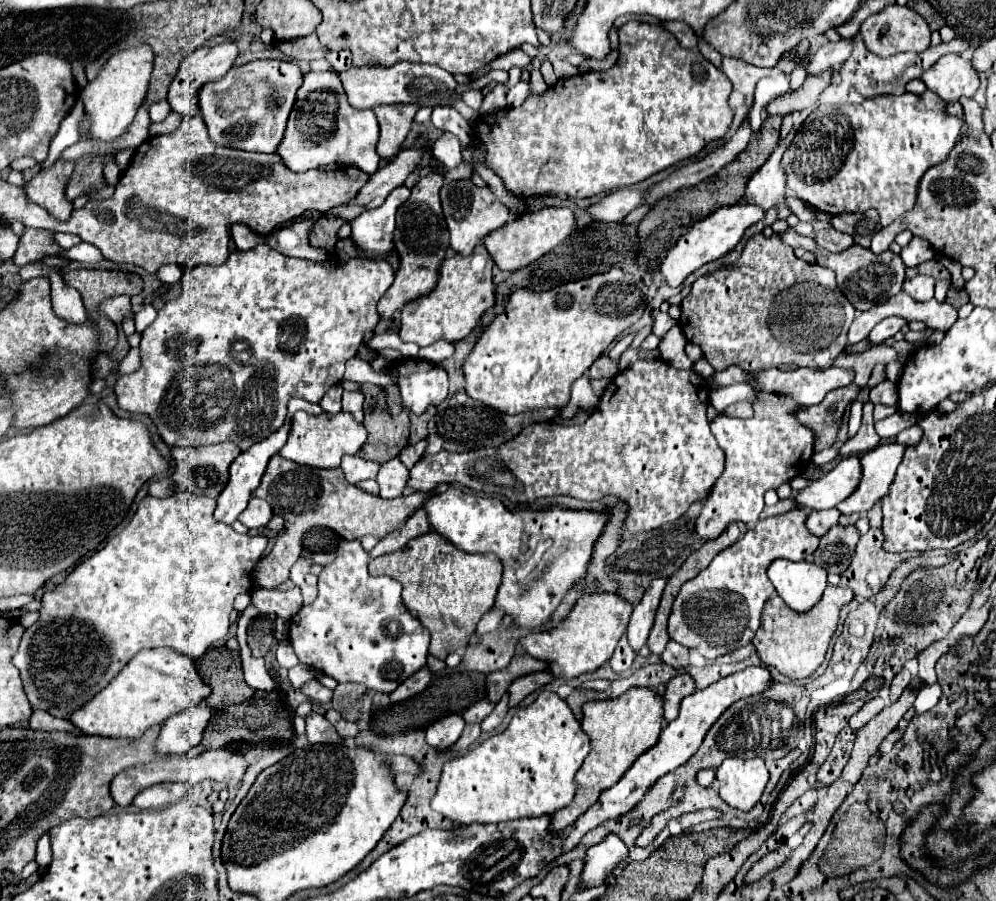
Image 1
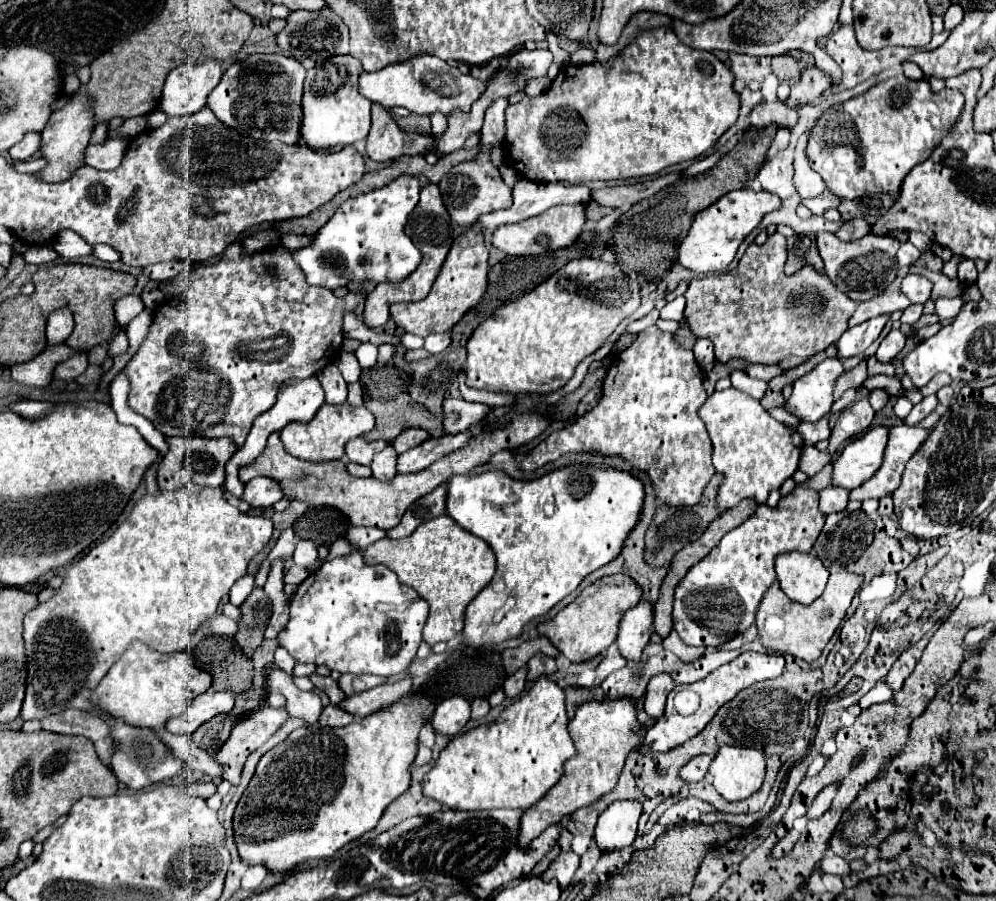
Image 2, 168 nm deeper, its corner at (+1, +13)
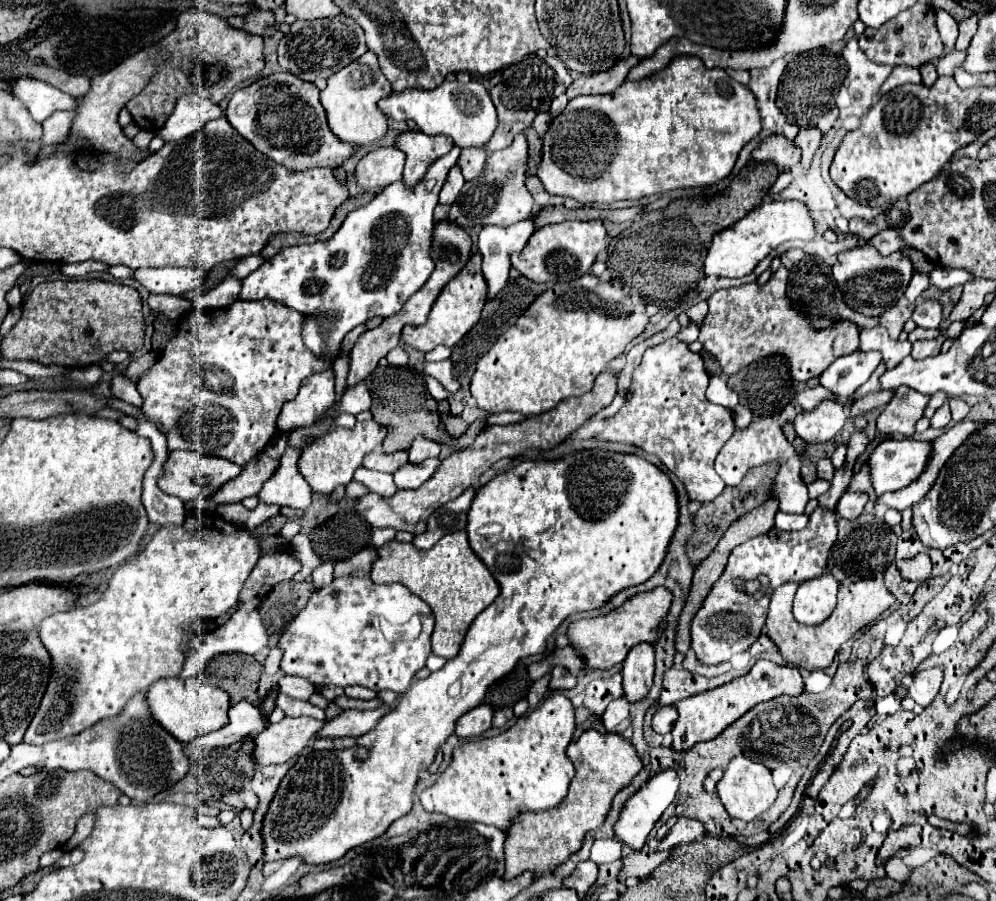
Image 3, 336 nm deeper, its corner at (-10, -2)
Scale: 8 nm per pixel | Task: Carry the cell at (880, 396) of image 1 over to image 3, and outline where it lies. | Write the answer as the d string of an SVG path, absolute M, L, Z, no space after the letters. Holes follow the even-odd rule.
M944 392L934 394L934 396L930 398L930 402L928 402L926 410L924 410L924 416L926 416L926 418L932 418L932 416L934 416L934 412L936 412L944 402L946 402L946 394L944 394Z

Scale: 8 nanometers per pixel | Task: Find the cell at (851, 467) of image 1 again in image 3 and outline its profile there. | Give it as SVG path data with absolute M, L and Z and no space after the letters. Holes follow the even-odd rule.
M912 438L880 442L868 460L876 494L900 490L918 480L930 456L932 442L918 442Z

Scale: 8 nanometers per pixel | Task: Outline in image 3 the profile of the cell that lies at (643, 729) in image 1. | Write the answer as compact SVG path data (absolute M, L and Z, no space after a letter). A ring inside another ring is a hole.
M586 730L568 746L566 754L576 768L576 774L570 782L570 792L556 808L522 812L512 818L504 842L504 880L512 880L522 872L532 872L536 878L546 872L554 872L580 850L586 832L598 828L606 820L616 792L630 784L630 780L642 770L642 762L636 756L634 746L622 736L610 732L600 734L596 730Z

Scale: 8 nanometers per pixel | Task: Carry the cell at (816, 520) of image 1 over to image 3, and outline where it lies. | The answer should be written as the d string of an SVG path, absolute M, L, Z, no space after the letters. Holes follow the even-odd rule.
M846 492L846 494L840 498L836 512L838 512L842 518L854 520L854 518L858 518L858 516L862 514L866 502L868 502L868 494L866 494L866 492Z

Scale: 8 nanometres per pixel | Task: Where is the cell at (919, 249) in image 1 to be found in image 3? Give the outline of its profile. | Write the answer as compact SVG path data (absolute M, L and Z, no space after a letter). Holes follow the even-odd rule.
M914 274L912 276L912 280L910 280L910 284L908 284L908 288L906 288L906 292L904 292L904 296L906 296L906 300L908 300L908 304L914 304L916 300L918 300L918 296L924 292L928 288L928 276L926 274Z

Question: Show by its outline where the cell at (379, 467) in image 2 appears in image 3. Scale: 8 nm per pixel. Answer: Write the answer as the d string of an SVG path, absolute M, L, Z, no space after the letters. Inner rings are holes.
M358 468L354 472L354 480L362 482L370 492L376 492L380 496L392 496L396 492L392 474L384 474L384 472L376 472L376 470L366 470L366 468Z

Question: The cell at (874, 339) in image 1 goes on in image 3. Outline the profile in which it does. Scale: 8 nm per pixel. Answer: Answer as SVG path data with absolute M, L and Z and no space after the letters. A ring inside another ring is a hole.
M852 352L832 362L820 376L820 384L836 398L848 400L876 370L882 356L880 352Z

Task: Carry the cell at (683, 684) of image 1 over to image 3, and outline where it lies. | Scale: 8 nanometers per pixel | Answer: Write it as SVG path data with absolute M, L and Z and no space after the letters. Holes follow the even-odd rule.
M662 706L662 708L654 714L654 718L652 718L652 730L664 736L664 734L668 734L668 732L672 730L676 718L678 718L678 712L676 712L674 706Z

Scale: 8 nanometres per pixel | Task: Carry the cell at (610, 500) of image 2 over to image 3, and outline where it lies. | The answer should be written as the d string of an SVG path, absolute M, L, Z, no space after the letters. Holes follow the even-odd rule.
M586 448L586 450L580 450L576 454L568 454L566 458L558 458L558 460L544 460L544 458L524 460L518 466L512 466L508 472L498 474L496 478L492 478L486 486L482 486L476 492L476 498L474 498L472 508L468 512L468 540L470 540L470 546L472 546L474 554L486 564L486 568L492 572L492 576L500 584L500 596L484 612L480 612L474 618L474 622L470 624L470 628L466 632L466 640L460 646L460 652L452 660L448 660L438 672L430 672L430 676L424 678L424 680L414 680L410 684L408 692L402 694L398 704L388 714L384 714L380 718L380 722L368 734L358 738L358 746L356 748L334 750L334 752L312 752L312 754L306 754L306 756L298 758L296 766L290 768L290 772L280 782L280 788L278 788L278 792L276 792L272 804L270 804L270 810L266 814L264 828L262 828L264 860L286 860L286 858L292 858L292 856L302 856L302 860L306 864L328 864L328 862L334 862L334 860L342 858L350 848L360 846L360 844L364 844L368 840L374 840L376 836L382 836L394 820L398 820L398 818L402 818L404 814L410 812L410 808L412 808L412 792L414 792L416 782L418 782L418 772L426 770L432 764L432 760L436 756L436 750L446 742L446 738L450 734L454 734L456 720L462 714L466 714L468 710L472 710L474 706L478 706L484 700L488 688L494 682L498 682L510 670L514 670L514 666L516 666L516 662L520 658L526 658L526 656L532 656L532 654L542 654L546 650L548 638L554 634L554 630L568 616L602 608L614 594L618 594L618 592L622 592L622 590L626 590L630 586L638 586L638 584L646 582L660 568L660 564L666 558L666 550L670 546L670 540L672 540L672 536L674 536L674 532L678 528L678 496L676 496L676 488L674 488L672 480L668 478L668 474L664 474L658 466L650 464L648 460L644 460L638 454L620 454L620 452L600 450L600 448ZM360 746L368 750L368 756L364 760L360 760L356 756Z

